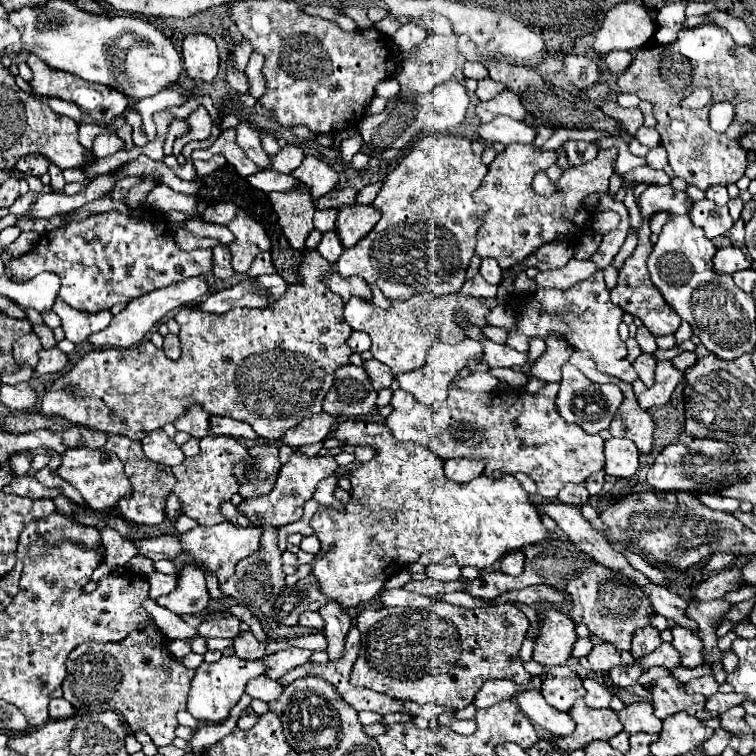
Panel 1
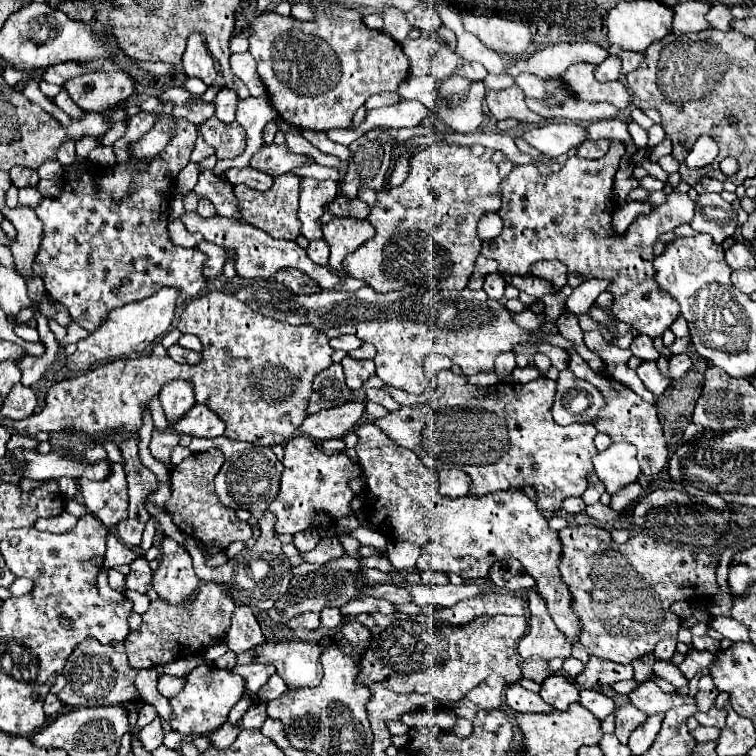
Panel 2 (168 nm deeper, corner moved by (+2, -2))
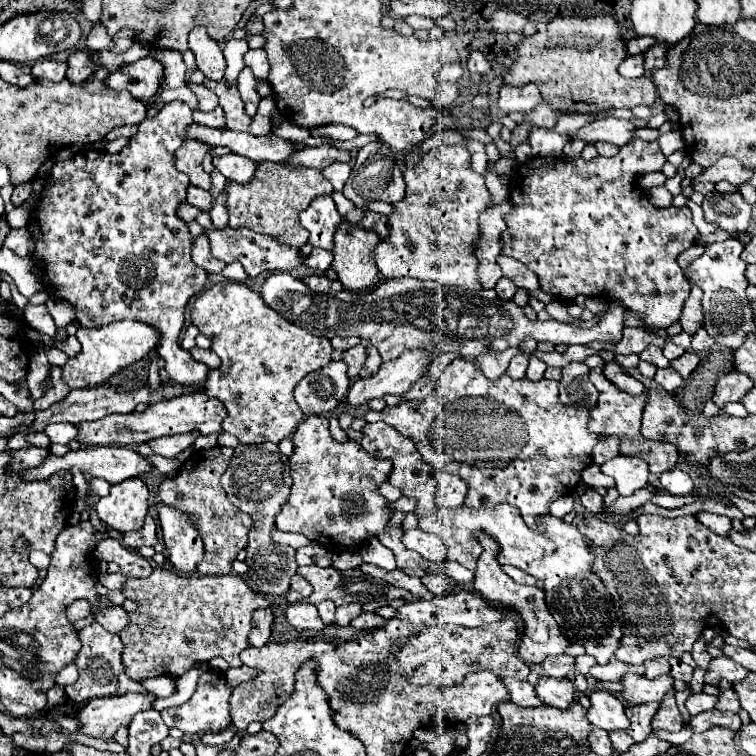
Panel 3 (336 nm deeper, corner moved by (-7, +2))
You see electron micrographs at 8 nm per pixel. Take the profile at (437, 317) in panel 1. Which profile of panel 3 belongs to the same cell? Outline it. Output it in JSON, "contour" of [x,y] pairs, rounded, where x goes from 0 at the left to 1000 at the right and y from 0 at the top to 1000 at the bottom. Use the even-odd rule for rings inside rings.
{"contour":[[[362,361],[349,377],[344,393],[354,406],[370,414],[384,427],[421,443],[421,446],[476,446],[487,448],[500,464],[505,478],[526,475],[534,464],[582,456],[590,467],[606,467],[616,475],[627,475],[640,467],[664,467],[672,459],[685,459],[693,448],[722,451],[730,456],[746,454],[783,454],[783,451],[817,451],[825,435],[825,411],[817,396],[804,398],[804,411],[786,435],[765,435],[754,427],[701,425],[690,406],[680,398],[667,398],[653,382],[619,385],[611,380],[593,380],[571,372],[550,369],[511,369],[492,382],[468,388],[460,382],[444,390],[418,390],[397,369],[384,361]]]}

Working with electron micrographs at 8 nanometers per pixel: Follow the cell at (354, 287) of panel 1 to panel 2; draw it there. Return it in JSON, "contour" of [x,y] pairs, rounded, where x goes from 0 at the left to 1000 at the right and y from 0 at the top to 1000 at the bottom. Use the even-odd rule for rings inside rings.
{"contour":[[[245,282],[239,287],[242,298],[247,300],[247,306],[253,308],[266,308],[271,319],[276,321],[284,321],[290,327],[295,327],[298,332],[311,332],[311,356],[313,356],[313,364],[321,366],[321,369],[335,369],[335,366],[358,366],[364,364],[366,358],[372,356],[396,356],[401,358],[403,364],[409,364],[414,372],[419,372],[427,382],[438,382],[451,374],[451,369],[438,361],[435,356],[425,353],[425,351],[417,351],[406,343],[406,335],[403,329],[398,329],[390,319],[377,319],[377,316],[361,316],[358,311],[353,311],[351,306],[343,306],[340,300],[332,300],[327,295],[319,295],[316,290],[300,290],[300,287],[279,287],[279,290],[269,290],[263,282]]]}

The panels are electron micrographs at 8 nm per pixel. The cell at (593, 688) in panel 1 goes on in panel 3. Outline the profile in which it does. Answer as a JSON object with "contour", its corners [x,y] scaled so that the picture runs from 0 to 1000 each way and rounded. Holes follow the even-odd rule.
{"contour":[[[786,914],[780,917],[780,938],[778,938],[778,954],[786,962],[810,967],[810,964],[831,964],[831,948],[825,943],[825,930],[804,917],[804,914]]]}

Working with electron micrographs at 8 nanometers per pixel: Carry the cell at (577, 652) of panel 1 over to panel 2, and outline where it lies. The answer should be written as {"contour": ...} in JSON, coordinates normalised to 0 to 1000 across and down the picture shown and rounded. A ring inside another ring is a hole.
{"contour":[[[753,869],[747,874],[747,880],[745,880],[745,888],[747,888],[745,893],[750,893],[754,898],[761,898],[771,888],[771,877],[763,874],[763,872],[758,872],[758,869]]]}

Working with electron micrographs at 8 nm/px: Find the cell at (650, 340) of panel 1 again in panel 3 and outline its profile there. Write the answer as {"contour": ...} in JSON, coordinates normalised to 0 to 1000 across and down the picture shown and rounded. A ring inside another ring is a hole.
{"contour":[[[857,456],[847,467],[847,475],[849,478],[857,478],[857,480],[865,480],[868,485],[884,485],[884,475],[878,472],[878,467],[876,467],[876,462],[870,456]]]}

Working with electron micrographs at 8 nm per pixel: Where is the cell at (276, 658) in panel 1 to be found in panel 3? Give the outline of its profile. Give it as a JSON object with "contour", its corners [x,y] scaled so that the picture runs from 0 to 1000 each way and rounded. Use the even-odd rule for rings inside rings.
{"contour":[[[325,880],[312,882],[312,885],[304,882],[304,885],[296,890],[296,896],[299,896],[299,901],[302,901],[304,909],[315,909],[317,903],[331,901],[331,898],[336,898],[336,893],[341,893],[341,888],[339,888],[336,882],[325,882]]]}

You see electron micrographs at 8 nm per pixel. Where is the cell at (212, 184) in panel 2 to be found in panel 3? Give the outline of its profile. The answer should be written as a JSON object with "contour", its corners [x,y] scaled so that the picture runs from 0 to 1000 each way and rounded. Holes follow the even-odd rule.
{"contour":[[[249,187],[243,189],[243,194],[238,194],[233,200],[233,221],[238,226],[243,226],[249,234],[251,234],[251,245],[259,245],[259,247],[267,247],[272,253],[280,250],[280,237],[278,237],[278,229],[272,229],[267,224],[267,210],[270,205],[278,200],[278,192],[272,189],[265,189],[265,187]]]}

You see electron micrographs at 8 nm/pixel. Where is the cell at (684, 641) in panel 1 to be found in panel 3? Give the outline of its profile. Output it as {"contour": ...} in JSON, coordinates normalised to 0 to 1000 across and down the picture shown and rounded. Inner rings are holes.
{"contour":[[[947,869],[937,880],[934,893],[931,893],[931,901],[934,903],[942,903],[942,906],[950,906],[952,898],[960,898],[966,903],[974,903],[974,901],[981,901],[987,893],[989,893],[989,885],[979,882],[966,869]]]}

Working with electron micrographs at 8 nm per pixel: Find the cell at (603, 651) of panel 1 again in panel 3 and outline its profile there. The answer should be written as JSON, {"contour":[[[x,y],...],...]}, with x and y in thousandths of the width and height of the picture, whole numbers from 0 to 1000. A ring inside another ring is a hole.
{"contour":[[[810,869],[802,880],[786,880],[786,882],[780,885],[780,893],[783,893],[788,901],[817,902],[831,888],[839,888],[839,890],[849,893],[853,885],[851,880],[831,880],[831,877],[817,874],[815,869]]]}

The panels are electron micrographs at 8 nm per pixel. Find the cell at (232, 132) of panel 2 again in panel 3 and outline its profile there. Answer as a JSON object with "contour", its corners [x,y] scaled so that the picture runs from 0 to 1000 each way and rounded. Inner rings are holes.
{"contour":[[[288,139],[286,144],[270,149],[265,144],[257,147],[257,160],[265,163],[265,165],[278,165],[278,168],[299,168],[299,157],[296,157],[296,147],[294,142]]]}

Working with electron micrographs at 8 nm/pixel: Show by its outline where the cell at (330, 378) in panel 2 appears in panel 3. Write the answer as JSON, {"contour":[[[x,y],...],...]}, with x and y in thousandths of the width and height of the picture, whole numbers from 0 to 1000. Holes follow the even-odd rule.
{"contour":[[[439,478],[421,491],[407,493],[389,515],[389,525],[402,549],[431,549],[460,520],[463,501],[455,478]]]}

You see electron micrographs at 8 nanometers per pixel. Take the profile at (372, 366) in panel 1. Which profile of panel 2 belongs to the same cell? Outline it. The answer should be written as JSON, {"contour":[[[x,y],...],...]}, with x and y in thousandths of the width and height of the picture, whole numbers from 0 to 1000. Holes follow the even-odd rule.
{"contour":[[[459,470],[451,478],[451,483],[454,483],[454,491],[456,491],[456,504],[459,504],[462,515],[475,515],[485,499],[496,496],[493,478],[472,478],[472,475]]]}

